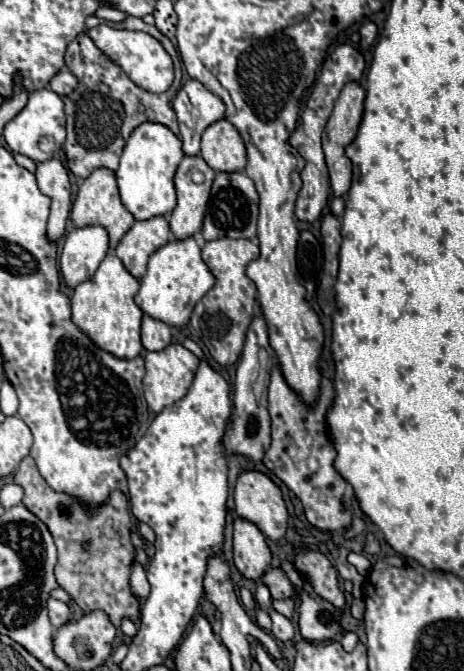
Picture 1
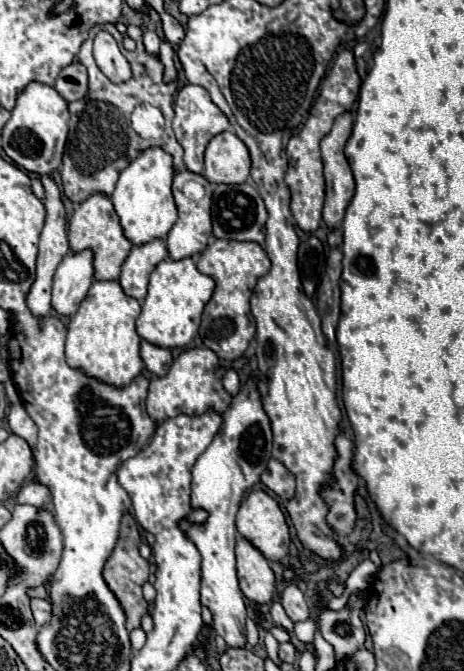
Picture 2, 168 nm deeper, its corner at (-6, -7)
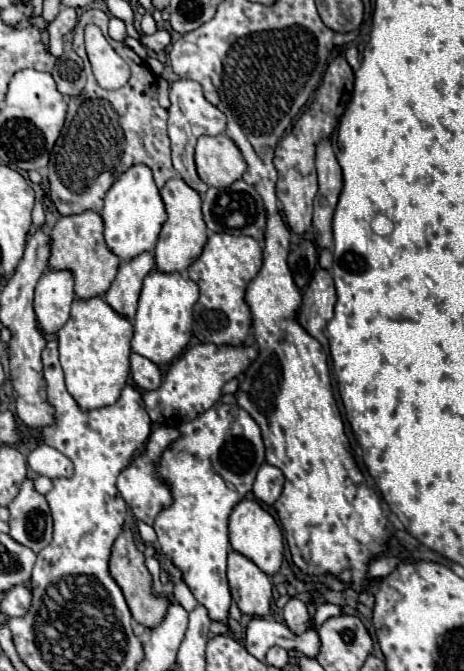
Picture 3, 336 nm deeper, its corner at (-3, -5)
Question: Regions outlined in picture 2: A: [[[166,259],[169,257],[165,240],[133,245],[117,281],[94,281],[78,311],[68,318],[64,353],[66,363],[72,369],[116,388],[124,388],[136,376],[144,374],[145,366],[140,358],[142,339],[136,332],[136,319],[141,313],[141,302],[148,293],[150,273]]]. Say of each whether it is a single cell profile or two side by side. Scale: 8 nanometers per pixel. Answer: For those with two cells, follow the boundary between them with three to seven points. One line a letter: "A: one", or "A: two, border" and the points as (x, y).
A: two, border (117, 280), (121, 289), (140, 303)

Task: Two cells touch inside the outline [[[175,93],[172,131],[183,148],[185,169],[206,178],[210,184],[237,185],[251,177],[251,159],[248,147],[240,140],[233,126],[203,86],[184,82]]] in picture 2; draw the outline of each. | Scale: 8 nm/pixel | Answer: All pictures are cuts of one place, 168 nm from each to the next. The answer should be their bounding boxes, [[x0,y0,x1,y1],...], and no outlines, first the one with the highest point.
[[172,82,233,175],[201,130,250,185]]

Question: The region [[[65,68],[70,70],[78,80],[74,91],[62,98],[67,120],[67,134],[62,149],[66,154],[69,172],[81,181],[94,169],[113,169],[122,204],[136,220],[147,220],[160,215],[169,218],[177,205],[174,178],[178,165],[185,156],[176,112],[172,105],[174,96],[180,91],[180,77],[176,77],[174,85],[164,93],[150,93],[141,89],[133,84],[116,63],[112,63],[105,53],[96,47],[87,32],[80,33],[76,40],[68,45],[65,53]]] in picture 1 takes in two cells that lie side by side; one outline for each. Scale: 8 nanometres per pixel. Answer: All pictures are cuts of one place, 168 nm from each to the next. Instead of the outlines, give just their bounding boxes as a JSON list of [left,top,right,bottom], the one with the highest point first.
[[62,32,180,181],[115,120,184,220]]

